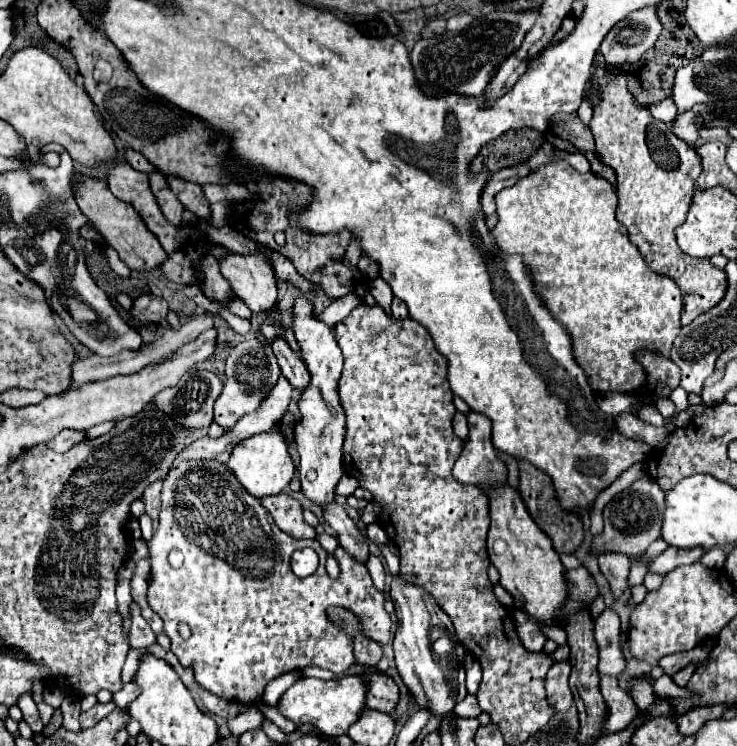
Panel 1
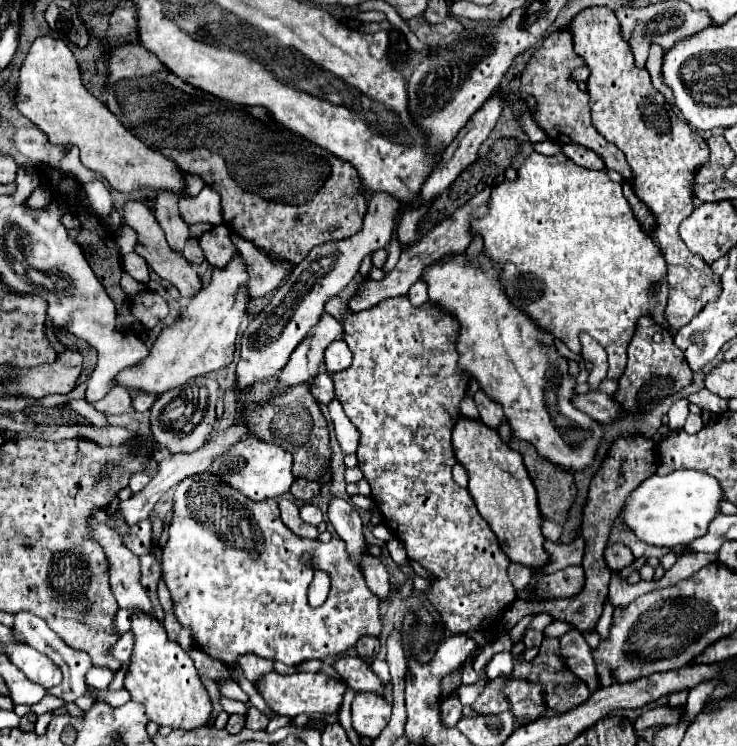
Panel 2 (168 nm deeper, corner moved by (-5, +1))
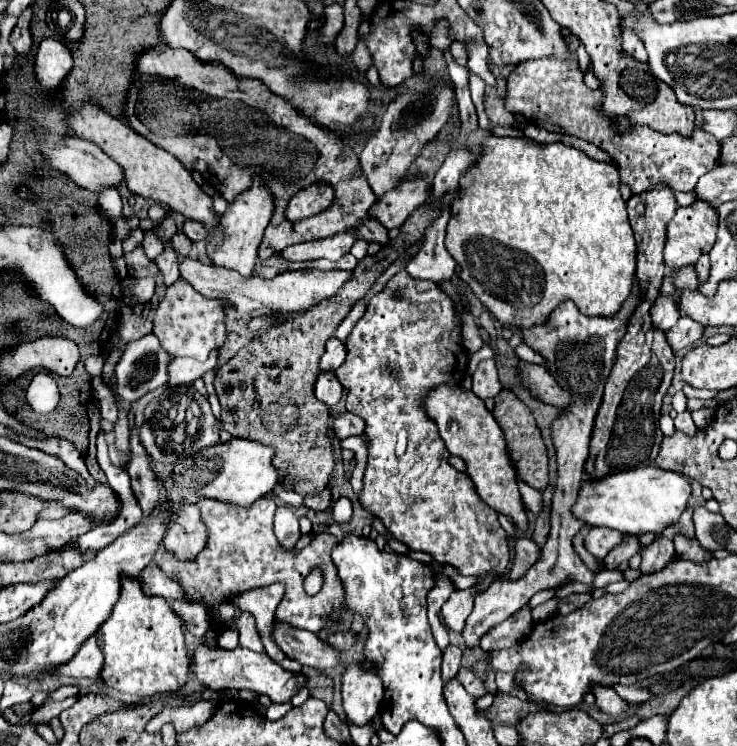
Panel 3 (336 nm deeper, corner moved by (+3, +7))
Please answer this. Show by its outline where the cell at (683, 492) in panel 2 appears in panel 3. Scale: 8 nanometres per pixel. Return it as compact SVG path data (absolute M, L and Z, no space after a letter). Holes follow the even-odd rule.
M646 466L610 474L606 478L584 478L572 514L588 526L606 526L624 534L654 532L658 536L680 518L688 496L690 484L682 474Z

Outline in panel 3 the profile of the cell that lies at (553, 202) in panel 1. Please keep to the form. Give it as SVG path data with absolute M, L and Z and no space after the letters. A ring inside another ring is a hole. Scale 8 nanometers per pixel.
M486 136L482 140L482 152L476 162L460 176L460 196L452 204L452 218L446 228L446 250L460 266L460 278L470 286L470 290L482 300L482 304L498 318L502 326L524 326L544 324L550 312L564 300L574 300L582 314L586 316L612 316L620 310L622 302L632 290L632 278L636 270L636 240L628 222L626 202L620 194L618 170L610 164L596 162L586 156L582 150L566 146L562 142L538 144L530 138L512 138L510 136Z

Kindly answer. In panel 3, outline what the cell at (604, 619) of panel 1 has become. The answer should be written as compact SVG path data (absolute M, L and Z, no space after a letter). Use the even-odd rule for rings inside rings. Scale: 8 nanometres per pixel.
M628 534L628 536L622 538L622 542L614 550L610 550L610 554L604 558L604 564L608 568L616 568L622 560L630 560L638 550L640 550L638 536L636 534Z

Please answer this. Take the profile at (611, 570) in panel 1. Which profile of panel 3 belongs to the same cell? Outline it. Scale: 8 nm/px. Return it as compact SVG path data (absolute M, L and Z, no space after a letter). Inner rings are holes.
M594 527L584 538L584 546L592 556L602 560L614 546L618 546L622 542L622 538L624 538L624 534L618 534L618 530Z

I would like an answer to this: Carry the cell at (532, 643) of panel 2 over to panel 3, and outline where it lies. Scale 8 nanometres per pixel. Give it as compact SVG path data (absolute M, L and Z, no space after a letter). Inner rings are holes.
M526 604L522 610L518 610L518 614L512 614L506 622L494 626L494 630L488 630L482 636L480 648L484 652L488 650L496 650L496 648L510 648L516 642L520 642L522 638L526 638L532 630L532 616L530 616L530 606Z

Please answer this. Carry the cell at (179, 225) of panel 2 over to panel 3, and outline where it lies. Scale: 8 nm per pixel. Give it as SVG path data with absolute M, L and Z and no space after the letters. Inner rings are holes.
M166 244L164 250L166 252L156 258L156 266L160 268L160 272L164 276L164 284L172 286L180 278L180 272L178 272L178 254L172 250L170 244Z

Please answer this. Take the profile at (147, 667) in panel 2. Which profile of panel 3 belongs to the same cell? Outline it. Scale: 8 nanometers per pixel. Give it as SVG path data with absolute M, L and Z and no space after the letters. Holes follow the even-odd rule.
M122 574L120 598L110 618L98 628L98 648L104 654L102 680L126 694L178 692L190 678L190 658L184 644L182 620L160 596L146 596L138 578Z

